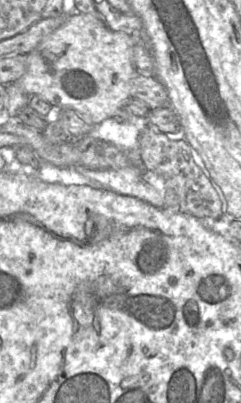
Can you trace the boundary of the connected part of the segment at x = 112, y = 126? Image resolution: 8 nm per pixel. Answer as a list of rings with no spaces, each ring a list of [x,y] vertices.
[[[131,114],[125,123],[118,123],[114,117],[109,117],[99,124],[93,125],[86,135],[89,138],[111,143],[123,151],[133,151],[139,148],[139,135],[149,125],[147,117]]]

